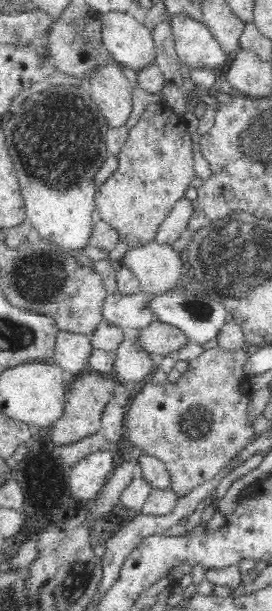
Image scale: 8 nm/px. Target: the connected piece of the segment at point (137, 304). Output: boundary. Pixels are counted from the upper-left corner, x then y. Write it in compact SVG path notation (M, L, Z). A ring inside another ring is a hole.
M119 290L108 293L101 305L102 320L123 328L140 329L153 322L152 314L146 308L151 294L121 295Z

